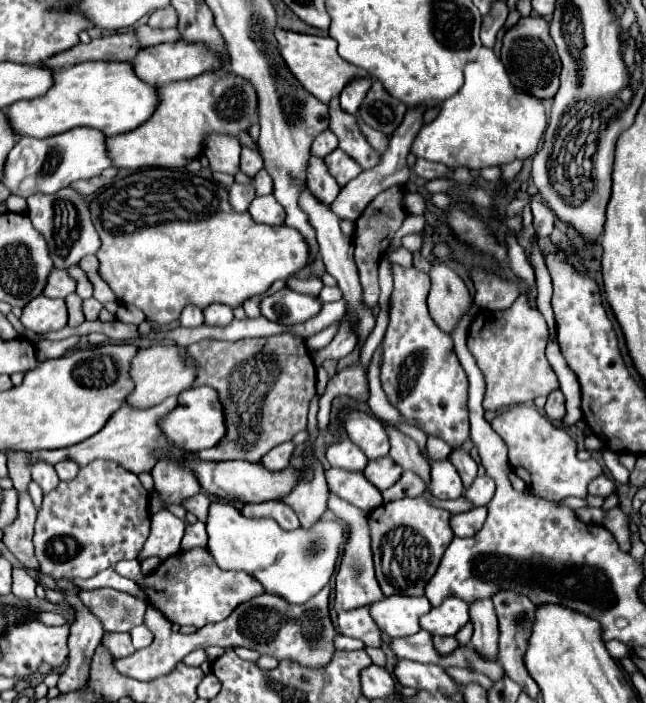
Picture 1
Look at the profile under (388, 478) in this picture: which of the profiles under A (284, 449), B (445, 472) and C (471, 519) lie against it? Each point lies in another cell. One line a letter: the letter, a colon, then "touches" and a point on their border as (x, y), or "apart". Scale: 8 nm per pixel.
A: apart
B: apart
C: apart

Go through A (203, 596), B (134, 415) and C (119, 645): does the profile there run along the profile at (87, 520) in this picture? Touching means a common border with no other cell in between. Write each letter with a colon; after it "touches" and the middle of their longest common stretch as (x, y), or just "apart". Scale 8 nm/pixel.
A: touches (122, 560)
B: touches (111, 460)
C: apart

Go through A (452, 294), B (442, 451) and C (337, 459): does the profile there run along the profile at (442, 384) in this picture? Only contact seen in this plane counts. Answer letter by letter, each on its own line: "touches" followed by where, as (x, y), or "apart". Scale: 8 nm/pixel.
A: touches (428, 308)
B: touches (441, 439)
C: apart

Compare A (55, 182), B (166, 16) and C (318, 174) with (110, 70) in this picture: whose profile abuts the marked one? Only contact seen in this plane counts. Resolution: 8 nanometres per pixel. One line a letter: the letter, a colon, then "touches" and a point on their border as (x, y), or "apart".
A: touches (65, 131)
B: apart
C: apart

